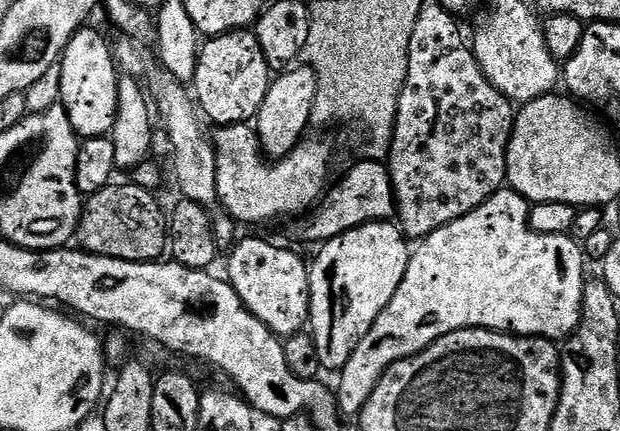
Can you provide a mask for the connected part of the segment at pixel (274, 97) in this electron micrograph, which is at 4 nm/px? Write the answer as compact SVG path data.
M305 66L291 67L271 79L270 89L268 94L264 94L264 102L256 117L256 135L259 145L267 157L287 156L303 143L304 137L307 135L307 133L305 134L306 128L311 127L312 102L317 93L314 72Z

